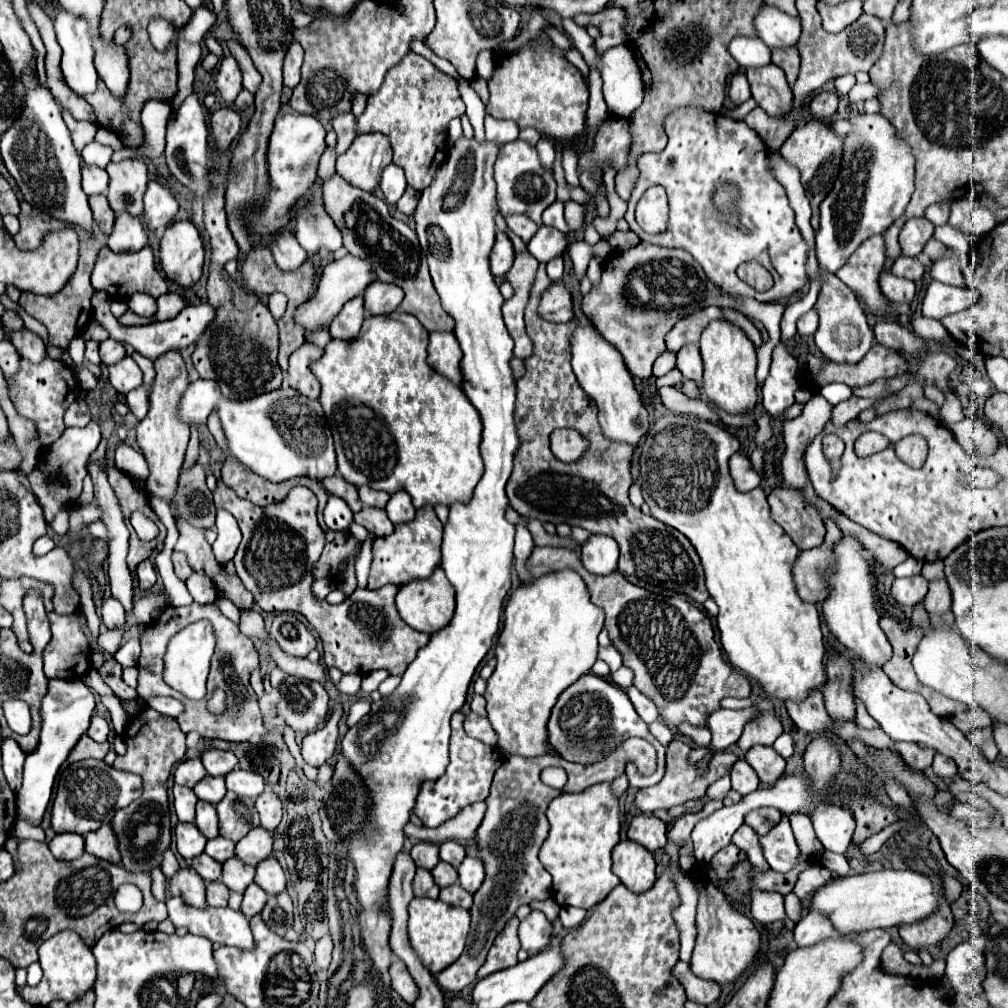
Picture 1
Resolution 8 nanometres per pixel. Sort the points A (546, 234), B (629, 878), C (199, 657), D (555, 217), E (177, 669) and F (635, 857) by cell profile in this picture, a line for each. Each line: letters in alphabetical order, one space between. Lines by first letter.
A
B F
C E
D

